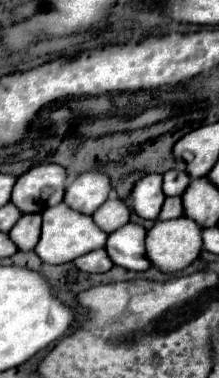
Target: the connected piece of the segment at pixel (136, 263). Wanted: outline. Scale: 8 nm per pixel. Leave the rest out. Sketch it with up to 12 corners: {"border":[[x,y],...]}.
{"border":[[128,223],[110,233],[114,265],[146,271],[146,229]]}

